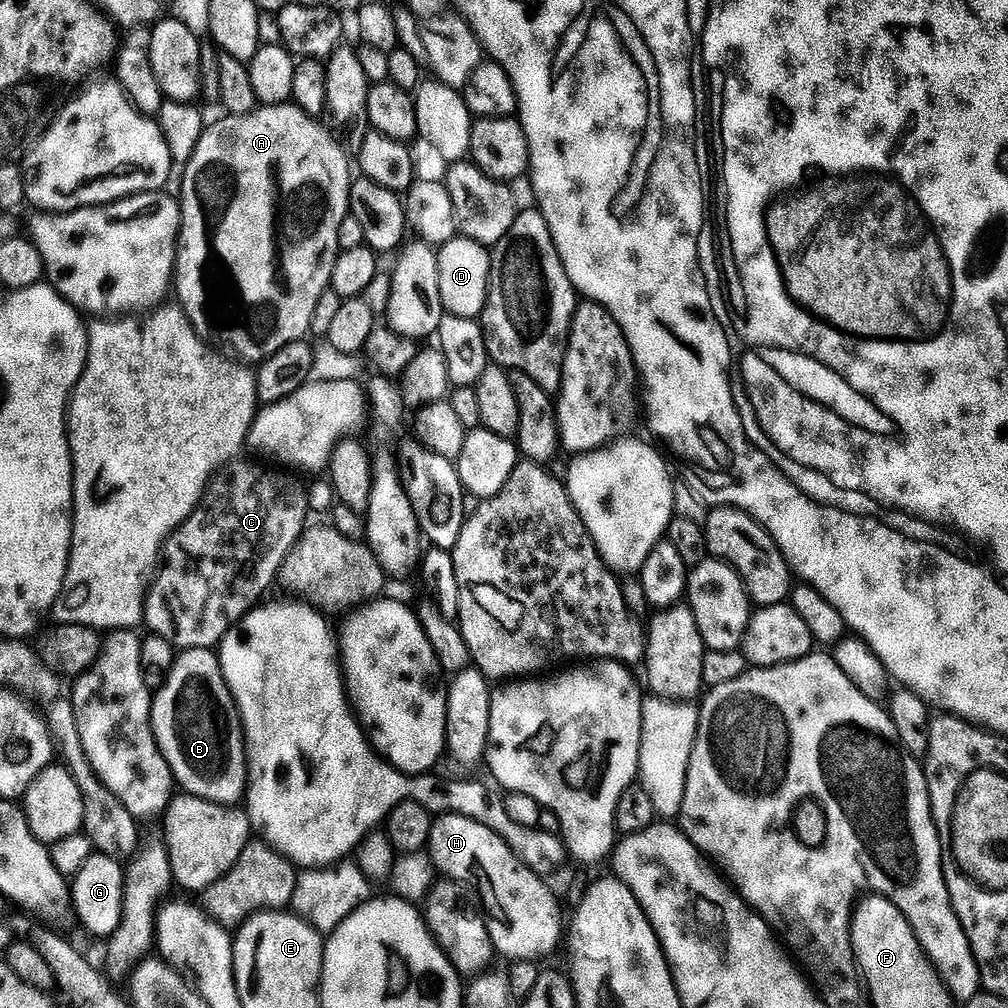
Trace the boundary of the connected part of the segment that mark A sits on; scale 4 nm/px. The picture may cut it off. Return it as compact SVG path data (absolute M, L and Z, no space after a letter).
M289 102L287 104L273 104L271 106L260 106L257 107L256 111L246 114L245 116L229 116L222 122L218 122L217 125L210 125L205 127L202 138L198 142L198 146L194 150L193 156L196 157L196 164L208 164L208 160L228 160L228 164L236 164L236 172L240 174L240 200L236 200L236 208L226 208L223 213L224 221L220 224L220 229L214 232L214 252L224 259L226 267L232 271L231 279L235 284L244 284L244 292L248 292L248 296L252 296L252 300L261 300L265 297L272 297L272 300L276 300L276 296L280 296L282 290L276 288L275 283L275 272L272 272L274 266L274 258L272 253L276 250L276 243L271 239L271 212L272 212L272 170L274 168L286 168L286 184L318 184L320 188L324 188L324 192L328 192L326 196L330 198L330 208L326 210L326 218L324 218L324 226L320 228L320 236L318 236L318 256L322 256L318 260L318 282L316 282L316 276L306 276L306 282L302 283L304 287L304 304L308 304L308 312L313 315L317 315L318 310L312 307L312 304L319 309L322 302L317 300L316 296L320 297L321 300L325 299L326 293L329 291L330 283L332 280L332 270L336 265L336 257L340 255L341 250L338 246L338 226L342 226L342 222L347 216L350 215L350 209L348 206L348 199L350 198L350 190L352 189L352 181L354 179L354 173L348 169L348 160L350 160L349 153L345 152L339 139L327 127L326 129L320 125L321 121L314 116L307 116L302 109L297 108L295 103Z

